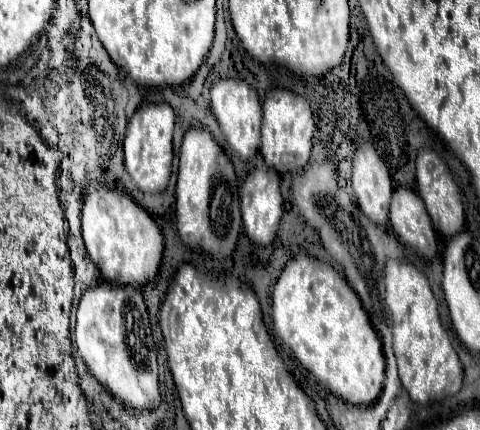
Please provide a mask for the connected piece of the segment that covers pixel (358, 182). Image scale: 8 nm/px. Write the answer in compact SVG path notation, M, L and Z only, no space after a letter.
M362 141L352 157L352 185L358 207L380 227L388 229L388 207L394 191L390 171L376 147Z

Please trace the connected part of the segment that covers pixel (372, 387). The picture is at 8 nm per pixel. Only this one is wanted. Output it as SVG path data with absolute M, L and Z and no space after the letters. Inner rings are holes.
M300 253L278 277L272 291L274 331L292 355L346 403L374 403L384 381L384 351L368 313L348 281L326 261Z

